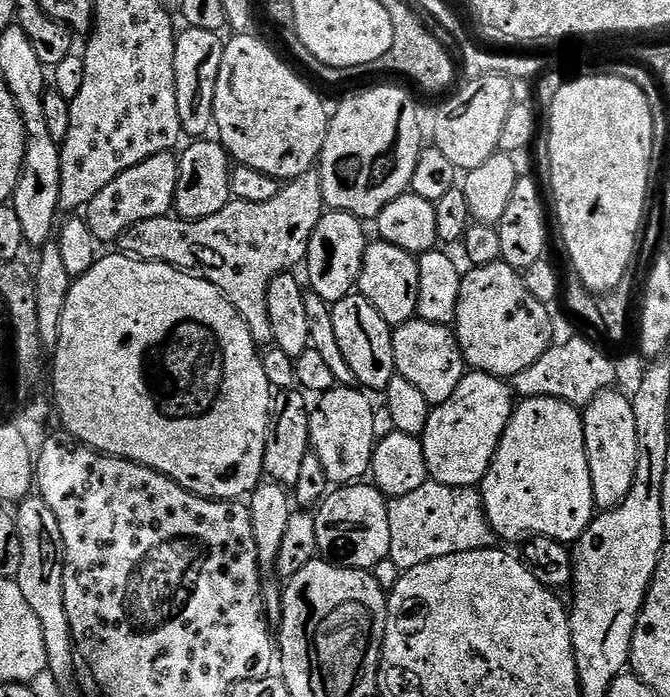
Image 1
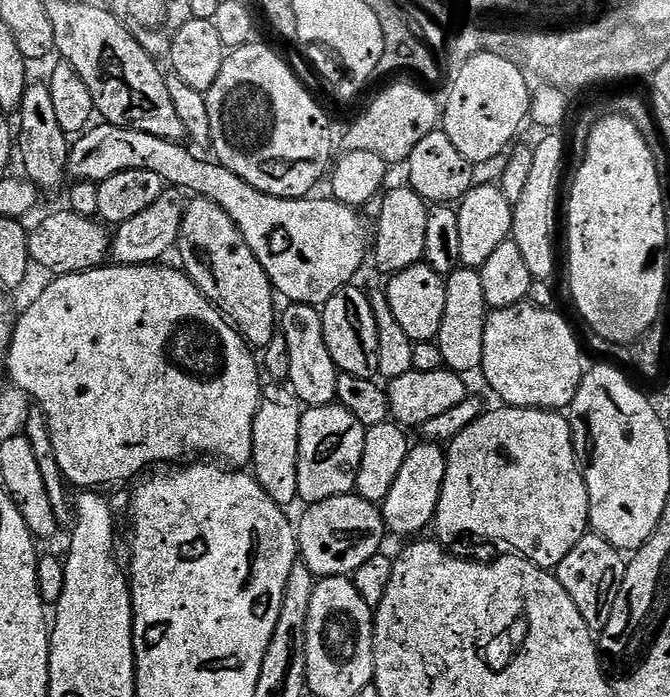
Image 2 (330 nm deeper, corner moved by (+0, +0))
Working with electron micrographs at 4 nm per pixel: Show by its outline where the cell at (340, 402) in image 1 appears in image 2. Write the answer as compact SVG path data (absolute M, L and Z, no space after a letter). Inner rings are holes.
M339 403L327 404L324 408L308 408L300 417L300 461L298 462L298 497L301 501L305 500L305 505L311 506L320 504L324 500L330 498L338 498L339 496L347 496L356 487L356 471L362 462L362 450L364 449L364 434L366 429L362 426L362 422L358 422L358 418L354 418L354 414L350 414L350 410L341 408Z

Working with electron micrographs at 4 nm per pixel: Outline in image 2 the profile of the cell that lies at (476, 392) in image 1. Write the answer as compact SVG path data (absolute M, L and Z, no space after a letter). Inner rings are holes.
M419 442L420 444L413 443L411 447L409 447L408 453L406 454L406 462L402 462L402 470L398 473L398 479L394 481L394 486L390 486L390 494L386 494L386 498L384 499L384 503L382 505L382 511L384 513L384 526L385 529L389 533L392 532L396 536L412 536L408 538L416 538L421 535L420 532L424 527L431 525L436 518L436 507L438 506L438 498L442 494L442 482L446 478L446 462L448 461L445 449L441 447L439 444L430 444L427 442Z

